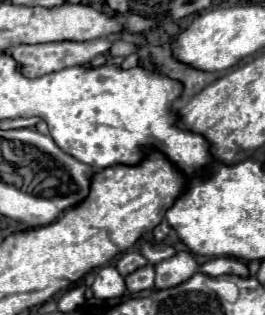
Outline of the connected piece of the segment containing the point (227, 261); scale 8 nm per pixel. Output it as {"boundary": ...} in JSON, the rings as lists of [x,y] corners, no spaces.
{"boundary":[[[214,258],[214,260],[208,260],[202,264],[200,272],[208,274],[208,276],[224,276],[224,274],[234,274],[234,276],[242,276],[246,278],[248,276],[248,264],[242,262],[242,260],[236,260],[236,258]]]}

